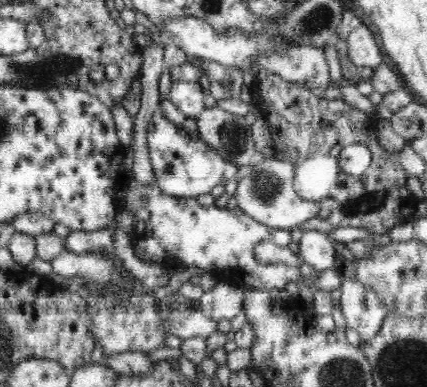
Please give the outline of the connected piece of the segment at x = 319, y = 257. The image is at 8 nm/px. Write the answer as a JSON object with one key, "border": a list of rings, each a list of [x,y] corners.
{"border":[[[305,230],[300,236],[299,247],[298,253],[304,263],[319,272],[331,269],[338,255],[328,234],[317,230]]]}

